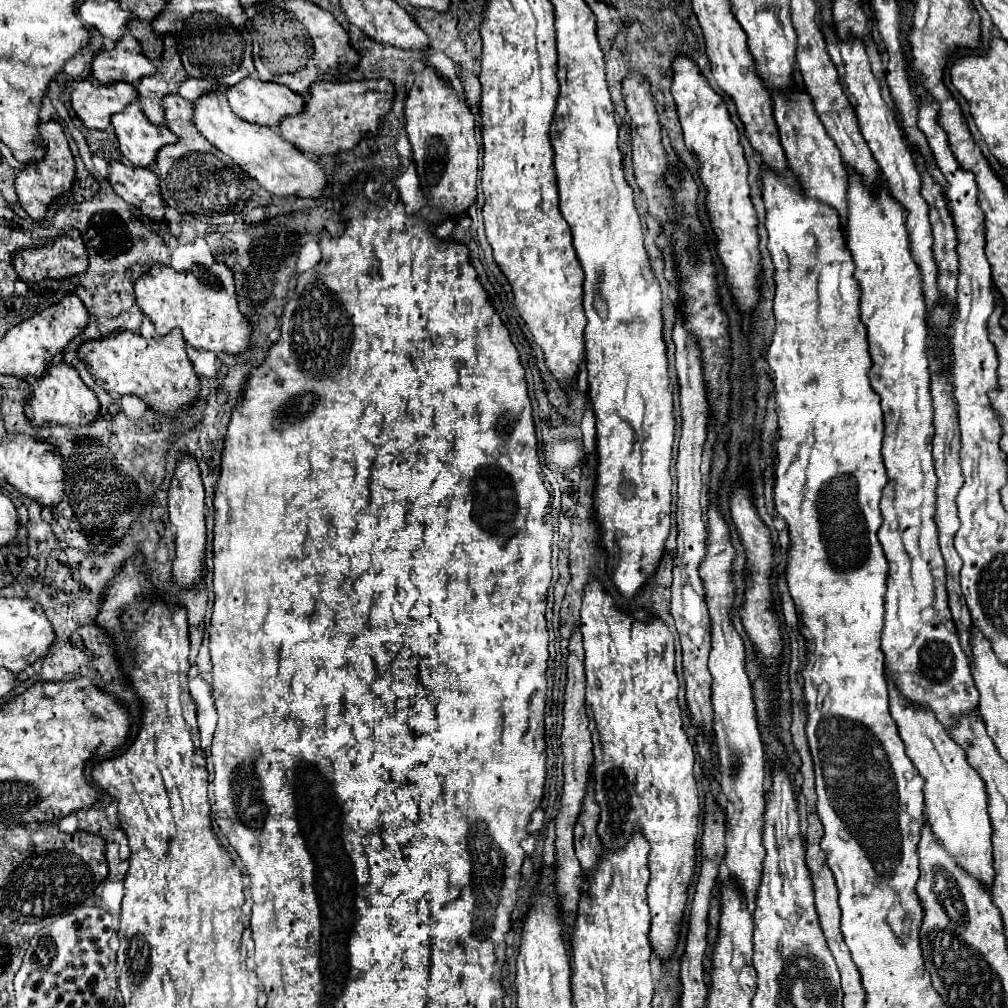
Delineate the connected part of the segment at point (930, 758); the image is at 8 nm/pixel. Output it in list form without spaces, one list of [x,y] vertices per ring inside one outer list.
[[[887,677],[889,683],[889,709],[897,723],[899,737],[905,743],[905,751],[913,761],[915,769],[925,779],[923,795],[925,795],[925,823],[931,833],[937,837],[939,845],[957,859],[957,865],[971,873],[987,891],[993,885],[993,853],[991,853],[991,837],[993,825],[989,821],[987,805],[989,795],[985,781],[975,773],[975,769],[967,763],[963,749],[949,737],[943,725],[935,719],[931,711],[919,711],[909,701],[899,697],[895,685]]]

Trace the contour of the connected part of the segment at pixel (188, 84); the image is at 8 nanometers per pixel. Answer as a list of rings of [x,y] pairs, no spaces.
[[[187,77],[187,79],[179,85],[177,95],[179,95],[179,97],[183,97],[183,99],[193,101],[193,99],[197,99],[199,95],[203,95],[203,93],[207,93],[207,91],[213,91],[213,89],[215,89],[215,87],[213,87],[209,81],[205,81],[205,79]]]

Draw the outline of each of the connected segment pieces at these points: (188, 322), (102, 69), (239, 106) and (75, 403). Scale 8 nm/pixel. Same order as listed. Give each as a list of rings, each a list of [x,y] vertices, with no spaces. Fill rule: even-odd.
[[[155,263],[143,273],[143,277],[139,277],[139,281],[135,281],[135,297],[137,297],[139,309],[155,325],[157,335],[165,335],[173,327],[179,327],[183,331],[185,341],[191,347],[209,349],[213,353],[241,353],[241,351],[245,351],[249,347],[251,325],[241,315],[241,311],[237,307],[233,273],[225,263],[213,263],[213,267],[207,267],[207,273],[205,273],[205,267],[201,267],[201,265],[197,265],[195,269],[189,269],[189,271],[175,271],[169,265]]]
[[[127,33],[115,43],[113,49],[103,49],[91,61],[91,75],[109,85],[113,81],[125,81],[135,85],[139,77],[145,77],[155,71],[155,63],[151,63],[143,53],[139,41]]]
[[[245,77],[237,85],[227,87],[227,99],[229,99],[229,105],[237,117],[241,117],[249,123],[267,125],[267,127],[275,127],[285,115],[299,113],[303,109],[303,103],[305,103],[305,99],[301,95],[293,93],[291,89],[287,89],[287,85],[279,85],[279,83],[271,83],[271,81],[259,81],[253,77]]]
[[[51,363],[47,365],[47,373],[43,373],[43,377],[33,379],[31,383],[31,395],[25,401],[25,415],[35,423],[35,425],[85,425],[89,421],[93,421],[99,413],[99,401],[95,397],[95,393],[83,385],[79,373],[75,373],[75,367],[67,365],[67,363]]]

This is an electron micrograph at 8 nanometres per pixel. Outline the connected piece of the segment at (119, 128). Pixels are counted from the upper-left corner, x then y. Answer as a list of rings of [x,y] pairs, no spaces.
[[[131,101],[121,113],[111,117],[119,149],[137,167],[149,167],[159,147],[175,143],[177,137],[165,125],[153,125],[143,115],[137,101]]]

